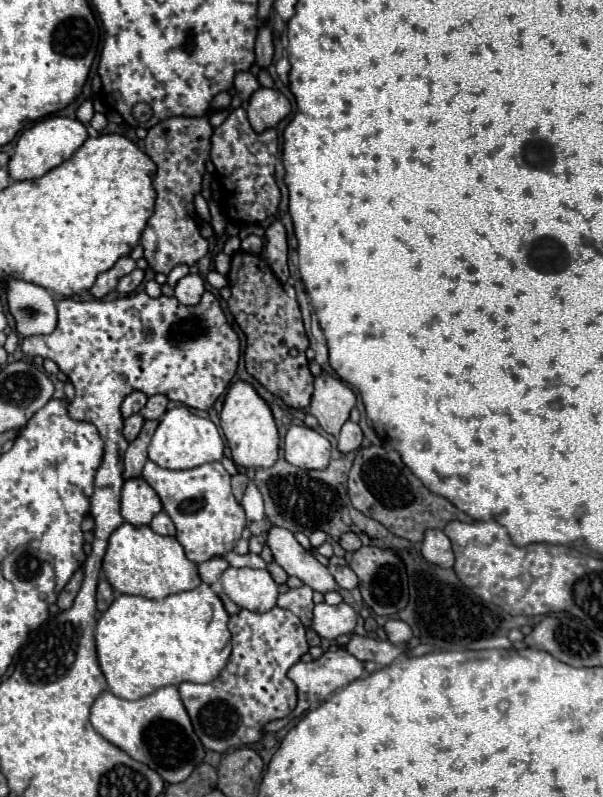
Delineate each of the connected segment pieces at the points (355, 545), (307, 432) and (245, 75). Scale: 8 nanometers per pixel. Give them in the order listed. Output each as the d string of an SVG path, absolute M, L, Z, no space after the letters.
M344 532L344 536L338 538L338 544L346 550L346 552L356 552L362 544L360 544L360 538L352 532Z
M290 426L284 438L284 456L290 464L324 470L330 460L330 442L308 426Z
M240 72L234 78L234 88L236 88L236 94L240 96L240 100L248 102L252 92L256 92L256 88L260 88L260 84L252 72Z

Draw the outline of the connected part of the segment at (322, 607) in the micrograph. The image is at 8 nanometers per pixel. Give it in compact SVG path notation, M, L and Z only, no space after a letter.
M322 602L314 608L312 626L322 638L334 640L340 634L352 634L356 626L356 612L346 602L338 606L328 606L326 602Z

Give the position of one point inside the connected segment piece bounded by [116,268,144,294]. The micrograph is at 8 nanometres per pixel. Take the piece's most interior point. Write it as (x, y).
(129, 283)

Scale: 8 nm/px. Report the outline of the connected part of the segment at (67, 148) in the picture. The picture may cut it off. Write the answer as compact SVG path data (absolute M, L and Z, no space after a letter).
M50 116L46 120L36 122L32 128L28 128L14 148L14 154L8 162L8 174L12 180L36 180L42 178L46 172L68 160L88 138L88 132L82 122L70 120L64 116Z

